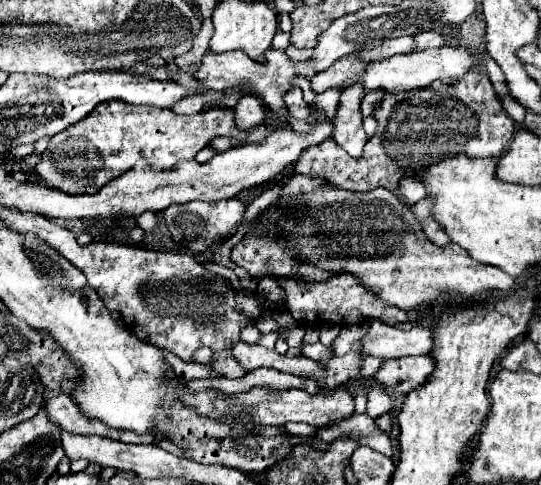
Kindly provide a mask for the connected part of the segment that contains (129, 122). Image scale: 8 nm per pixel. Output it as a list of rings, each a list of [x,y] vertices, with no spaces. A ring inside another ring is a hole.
[[[108,100],[90,112],[80,124],[60,132],[60,136],[52,136],[52,144],[48,144],[48,148],[42,152],[36,172],[48,188],[60,188],[62,192],[72,194],[88,194],[132,168],[140,154],[148,158],[148,164],[154,170],[172,170],[180,160],[192,160],[196,152],[208,146],[216,136],[234,136],[236,132],[238,130],[234,126],[230,108],[210,108],[208,112],[198,112],[194,116],[178,116],[166,108],[132,106],[120,100]],[[68,140],[80,140],[80,144],[84,144],[80,160],[88,160],[88,164],[96,160],[96,168],[64,168],[64,164],[60,164],[52,152],[56,152],[56,148],[64,148]]]

